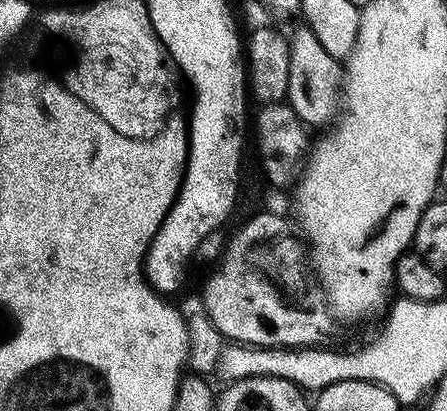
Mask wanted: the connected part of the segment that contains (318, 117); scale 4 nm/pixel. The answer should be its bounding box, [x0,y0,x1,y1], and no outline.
[285,25,344,129]

